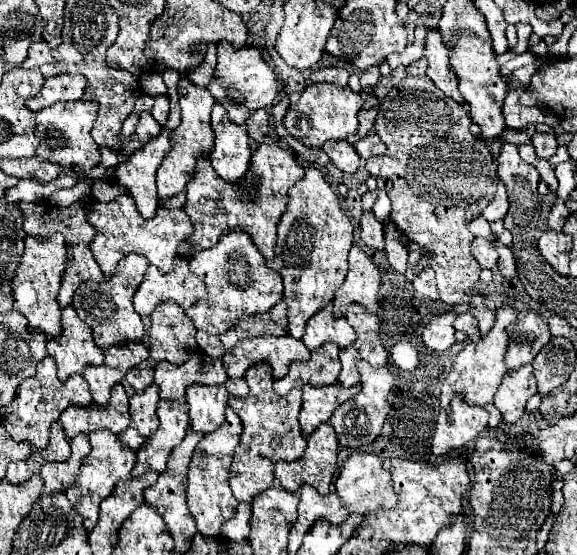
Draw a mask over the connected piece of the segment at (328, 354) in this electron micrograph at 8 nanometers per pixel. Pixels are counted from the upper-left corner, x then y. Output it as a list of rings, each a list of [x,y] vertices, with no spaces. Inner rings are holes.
[[[325,342],[311,352],[311,358],[307,362],[293,362],[289,366],[289,372],[283,378],[275,380],[273,388],[277,394],[287,394],[291,388],[303,384],[325,386],[337,382],[337,376],[341,372],[339,352],[341,348],[335,342]]]

